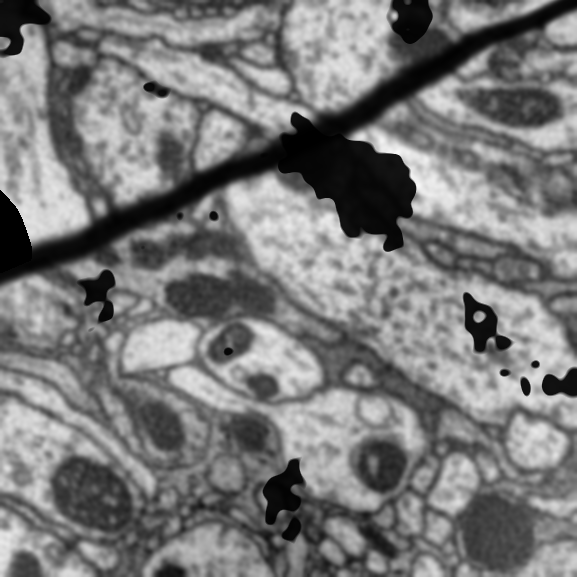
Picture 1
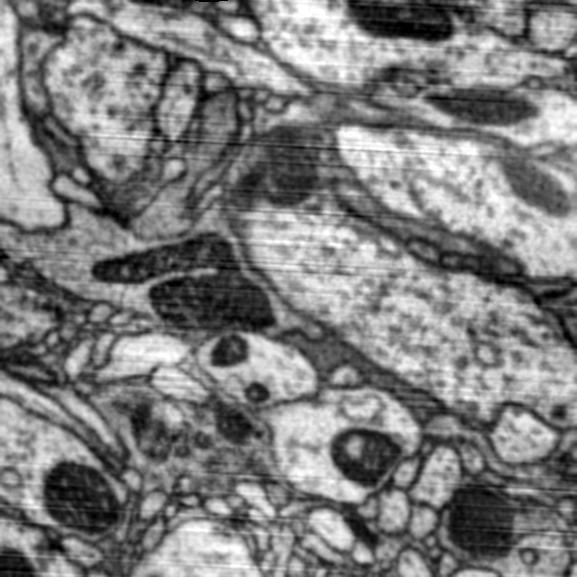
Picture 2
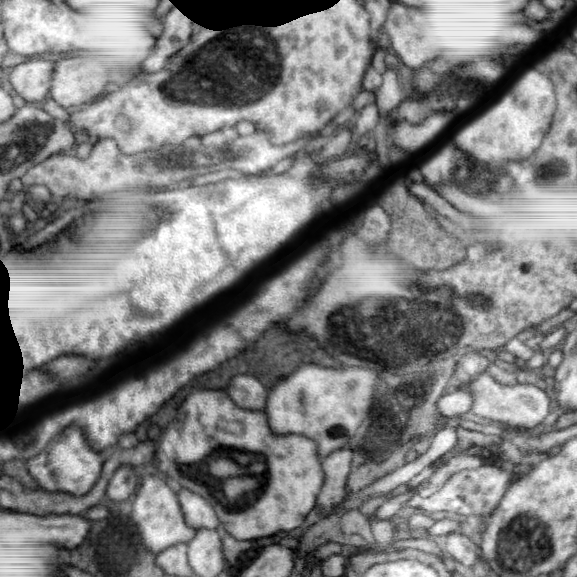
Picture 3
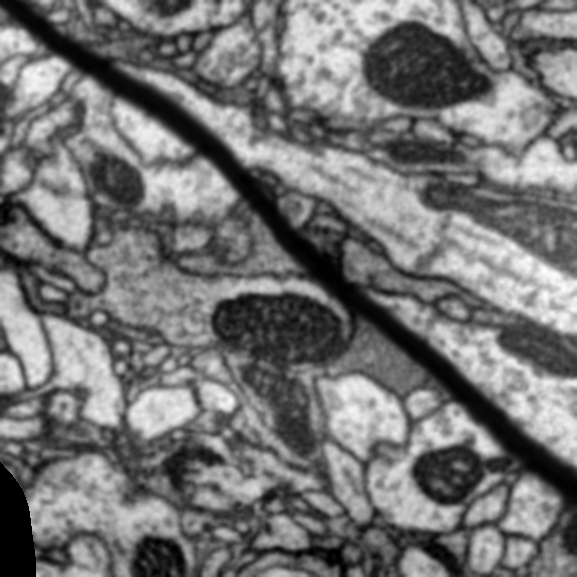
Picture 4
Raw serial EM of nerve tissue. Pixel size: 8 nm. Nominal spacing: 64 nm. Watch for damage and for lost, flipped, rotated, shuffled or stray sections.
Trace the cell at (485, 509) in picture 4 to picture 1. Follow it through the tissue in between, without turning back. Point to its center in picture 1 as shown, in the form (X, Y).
(424, 476)

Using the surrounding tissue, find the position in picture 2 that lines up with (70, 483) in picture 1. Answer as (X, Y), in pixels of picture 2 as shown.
(58, 483)

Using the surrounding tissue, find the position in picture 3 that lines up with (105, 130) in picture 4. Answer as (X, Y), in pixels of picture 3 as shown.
(563, 121)

